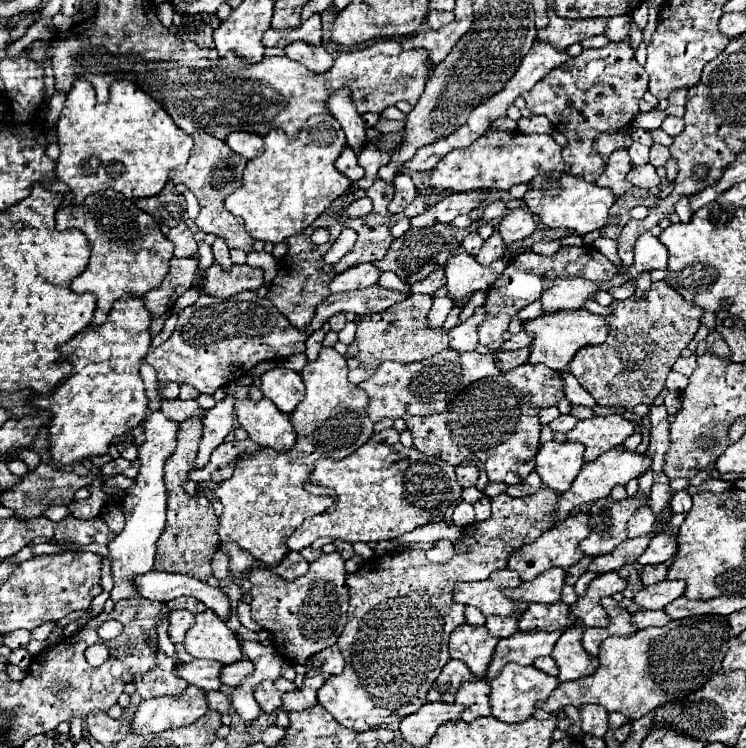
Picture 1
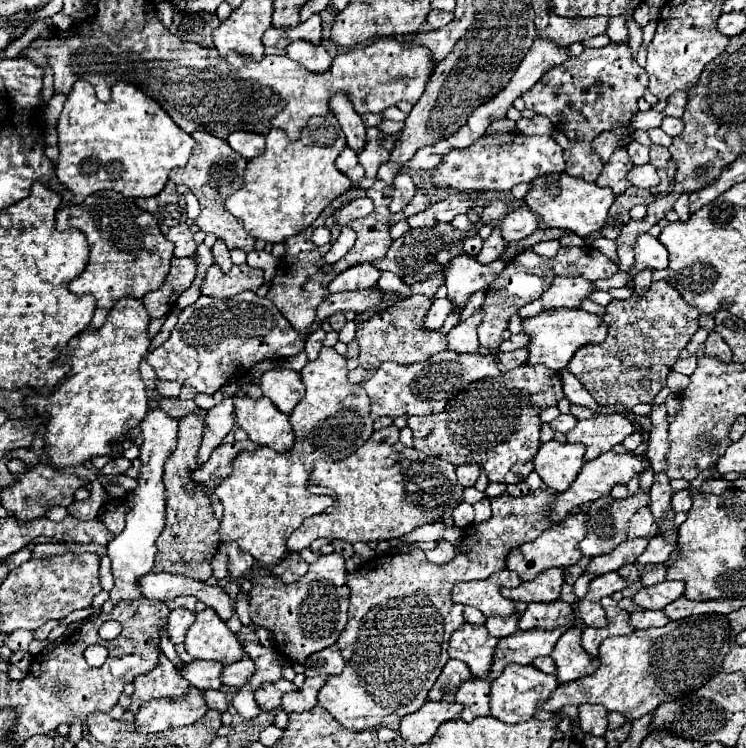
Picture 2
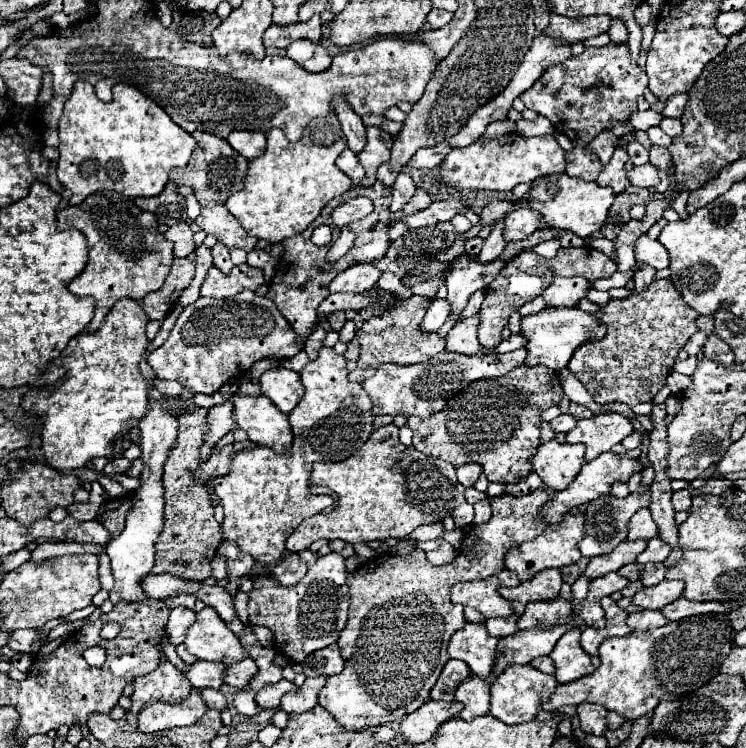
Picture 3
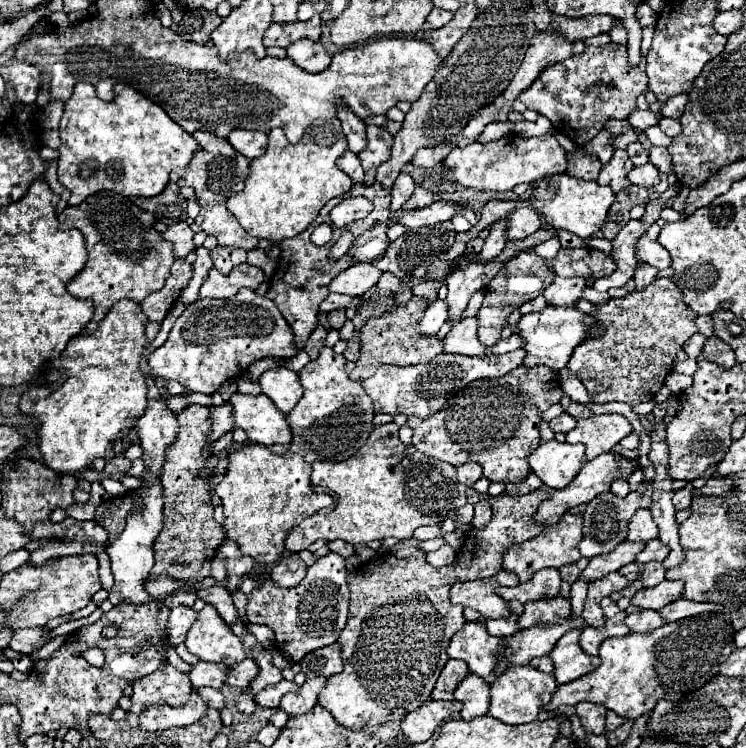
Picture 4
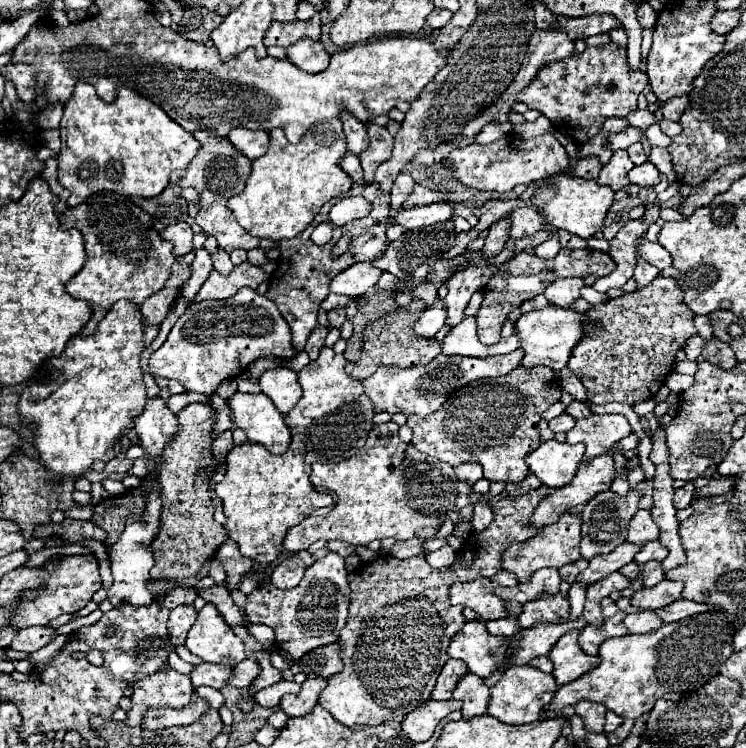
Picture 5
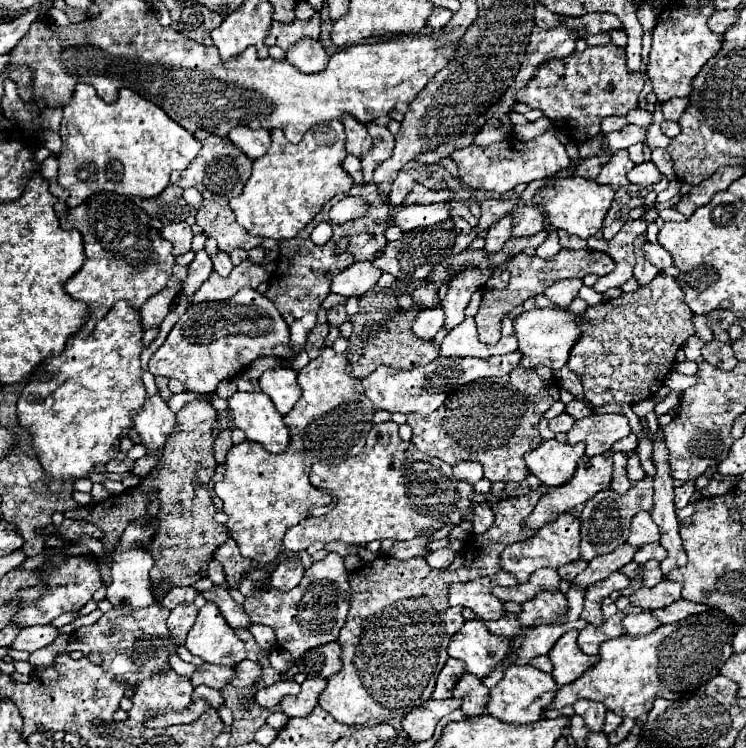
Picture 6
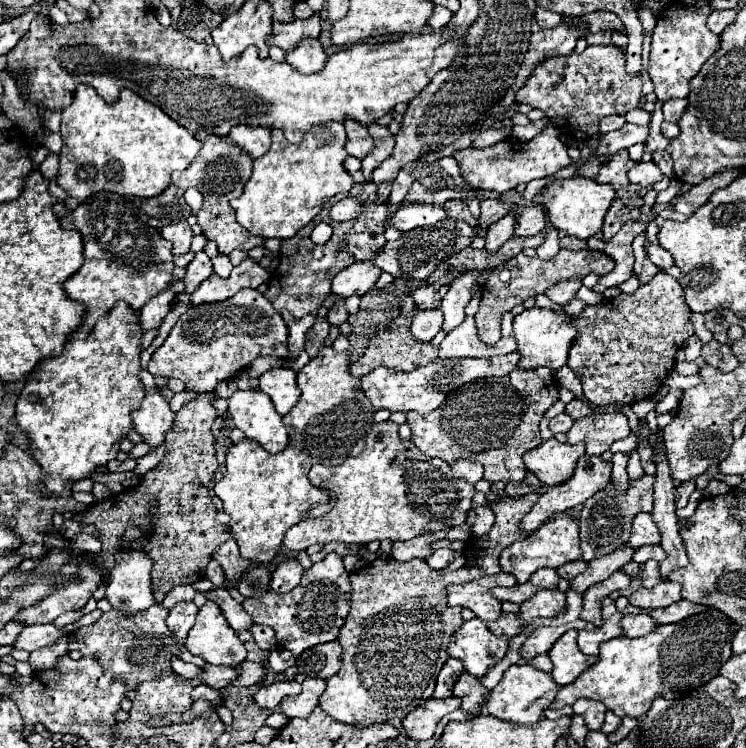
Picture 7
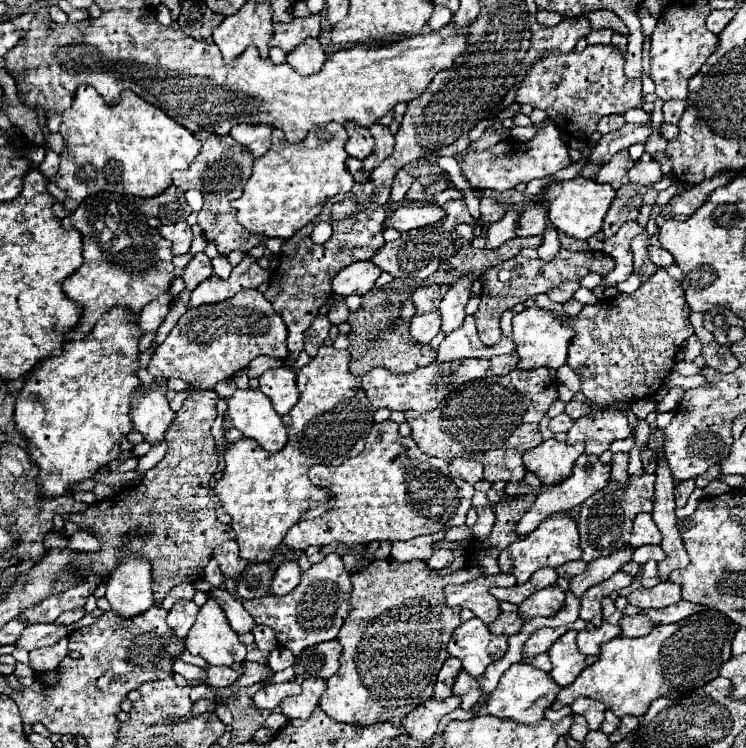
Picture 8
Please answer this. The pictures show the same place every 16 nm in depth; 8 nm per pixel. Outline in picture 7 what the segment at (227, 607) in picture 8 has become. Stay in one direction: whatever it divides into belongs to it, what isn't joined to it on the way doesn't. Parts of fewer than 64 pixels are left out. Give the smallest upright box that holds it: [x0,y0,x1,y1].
[204,588,254,632]

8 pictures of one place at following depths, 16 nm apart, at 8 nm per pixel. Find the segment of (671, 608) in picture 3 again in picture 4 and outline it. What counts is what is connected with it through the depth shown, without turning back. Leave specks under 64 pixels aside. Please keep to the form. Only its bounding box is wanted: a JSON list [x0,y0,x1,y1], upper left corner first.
[660,598,724,622]

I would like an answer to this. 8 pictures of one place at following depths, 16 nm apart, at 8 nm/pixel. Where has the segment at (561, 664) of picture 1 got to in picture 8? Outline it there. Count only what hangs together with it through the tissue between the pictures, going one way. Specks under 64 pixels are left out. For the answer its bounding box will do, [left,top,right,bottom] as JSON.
[548,630,596,688]

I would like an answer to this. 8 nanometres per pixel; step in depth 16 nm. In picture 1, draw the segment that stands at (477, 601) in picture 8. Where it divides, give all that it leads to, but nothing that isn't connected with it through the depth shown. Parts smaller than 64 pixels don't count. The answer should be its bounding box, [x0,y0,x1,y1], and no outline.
[454,570,520,616]

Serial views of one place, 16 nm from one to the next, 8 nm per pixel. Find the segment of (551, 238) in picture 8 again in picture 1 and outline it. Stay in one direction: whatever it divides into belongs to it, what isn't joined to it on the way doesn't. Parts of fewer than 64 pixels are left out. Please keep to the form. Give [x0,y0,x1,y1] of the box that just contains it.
[532,240,560,256]

